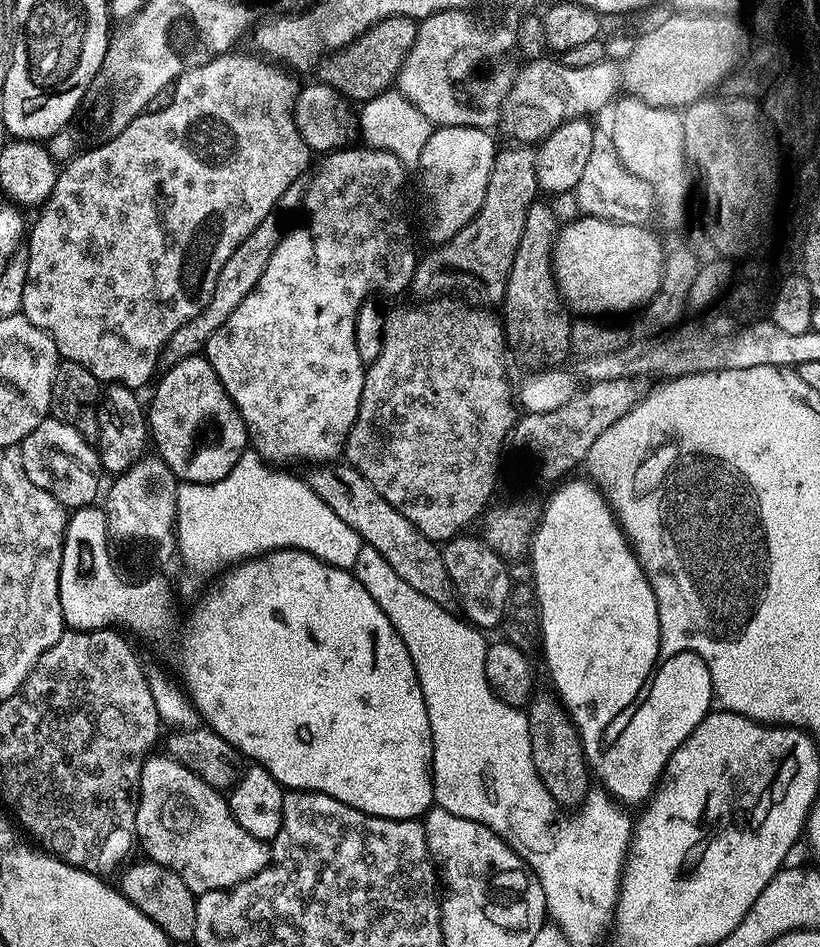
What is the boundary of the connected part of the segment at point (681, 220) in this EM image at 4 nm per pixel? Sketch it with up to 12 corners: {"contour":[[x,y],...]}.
{"contour":[[621,95],[612,141],[668,228],[688,220],[683,115]]}

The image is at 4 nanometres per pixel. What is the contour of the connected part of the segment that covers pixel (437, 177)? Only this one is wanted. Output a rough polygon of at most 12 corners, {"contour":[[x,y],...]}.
{"contour":[[437,127],[418,167],[439,246],[478,214],[498,151],[483,128]]}

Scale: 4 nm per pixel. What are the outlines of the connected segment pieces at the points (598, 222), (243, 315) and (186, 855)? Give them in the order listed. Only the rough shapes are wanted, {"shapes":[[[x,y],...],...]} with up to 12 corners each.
{"shapes":[[[581,215],[553,252],[567,307],[643,309],[665,245],[643,224]],[[327,153],[203,355],[269,462],[343,453],[409,169]],[[167,754],[140,771],[136,840],[197,896],[271,847]]]}

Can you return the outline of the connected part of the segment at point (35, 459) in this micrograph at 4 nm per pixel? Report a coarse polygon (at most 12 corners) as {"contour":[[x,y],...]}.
{"contour":[[51,416],[19,445],[34,486],[65,508],[95,503],[99,453]]}

